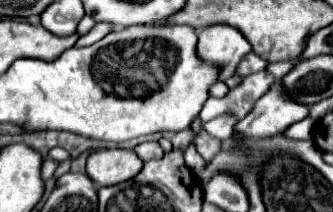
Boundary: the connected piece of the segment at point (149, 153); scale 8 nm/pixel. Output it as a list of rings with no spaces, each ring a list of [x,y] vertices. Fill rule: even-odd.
[[[148,141],[148,143],[140,143],[134,147],[136,155],[140,155],[142,161],[150,161],[150,159],[160,159],[164,155],[162,147],[156,141]]]

